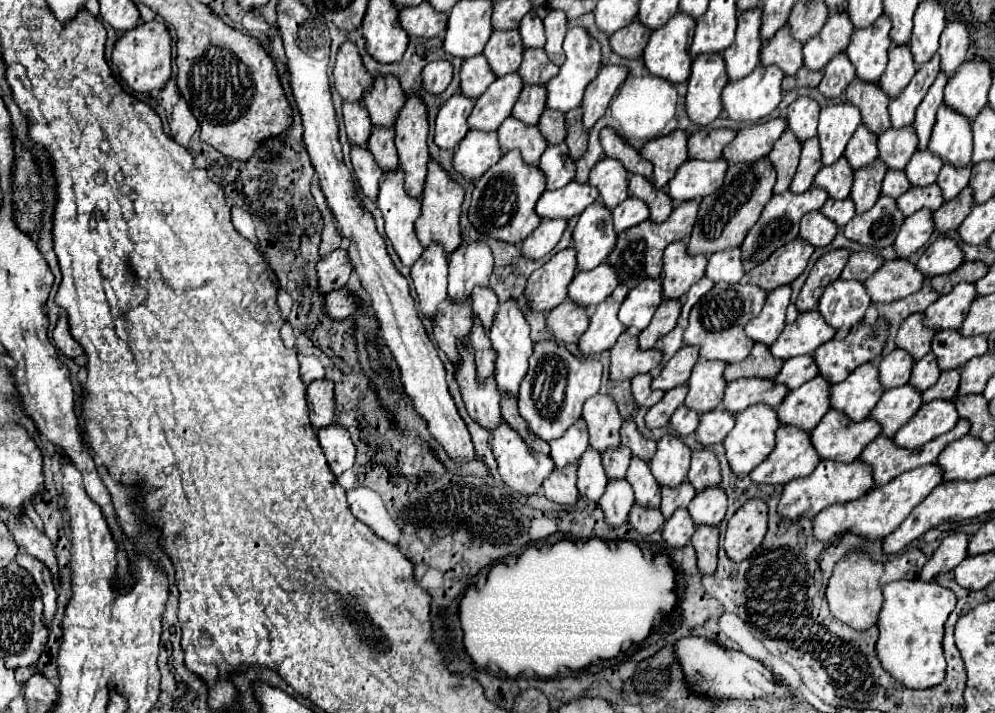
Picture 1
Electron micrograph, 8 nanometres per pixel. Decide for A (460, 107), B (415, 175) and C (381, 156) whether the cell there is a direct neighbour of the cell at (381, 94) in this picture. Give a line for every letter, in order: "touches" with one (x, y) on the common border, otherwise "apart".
A: apart
B: touches (398, 111)
C: touches (384, 126)

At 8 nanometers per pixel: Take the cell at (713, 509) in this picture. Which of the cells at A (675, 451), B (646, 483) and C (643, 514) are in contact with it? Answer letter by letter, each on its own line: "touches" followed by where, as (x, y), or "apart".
A: apart
B: apart
C: apart

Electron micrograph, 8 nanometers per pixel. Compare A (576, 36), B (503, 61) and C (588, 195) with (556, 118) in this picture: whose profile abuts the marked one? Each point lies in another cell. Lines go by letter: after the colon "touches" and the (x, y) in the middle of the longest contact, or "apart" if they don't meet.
A: touches (556, 110)
B: apart
C: apart

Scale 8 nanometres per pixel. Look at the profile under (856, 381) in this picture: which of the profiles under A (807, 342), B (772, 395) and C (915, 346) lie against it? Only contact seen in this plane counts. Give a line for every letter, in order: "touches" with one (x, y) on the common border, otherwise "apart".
A: apart
B: apart
C: apart

